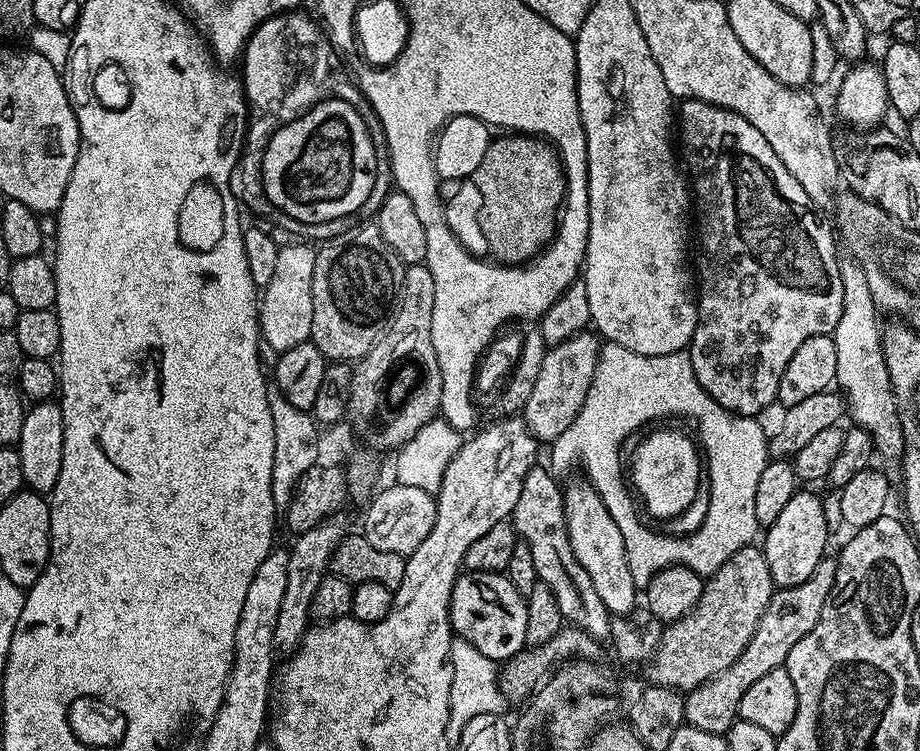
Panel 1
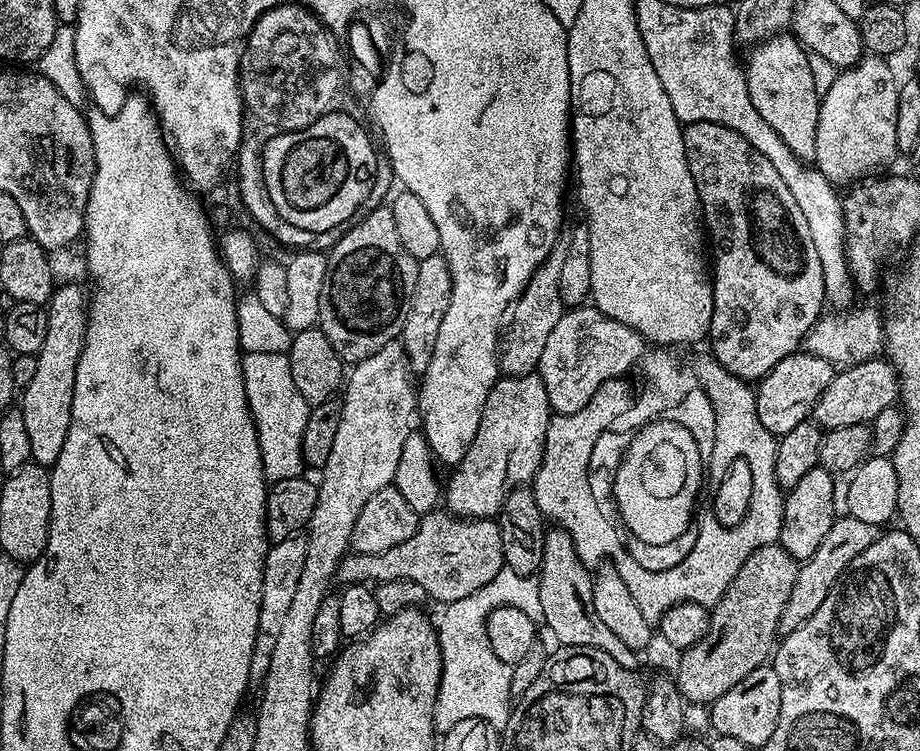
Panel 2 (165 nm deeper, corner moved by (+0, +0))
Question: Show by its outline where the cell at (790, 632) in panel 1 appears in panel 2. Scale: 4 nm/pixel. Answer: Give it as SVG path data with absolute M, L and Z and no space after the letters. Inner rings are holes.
M853 516L836 518L826 533L826 538L822 538L818 550L814 550L814 554L810 554L810 558L797 567L794 590L790 590L786 610L780 619L781 633L787 634L798 630L798 626L802 626L812 617L814 610L818 610L818 606L826 602L826 594L830 594L833 586L840 583L840 578L847 572L850 562L854 562L854 558L858 558L858 554L862 554L866 546L873 544L879 538L881 531L881 525L861 522L859 518Z

